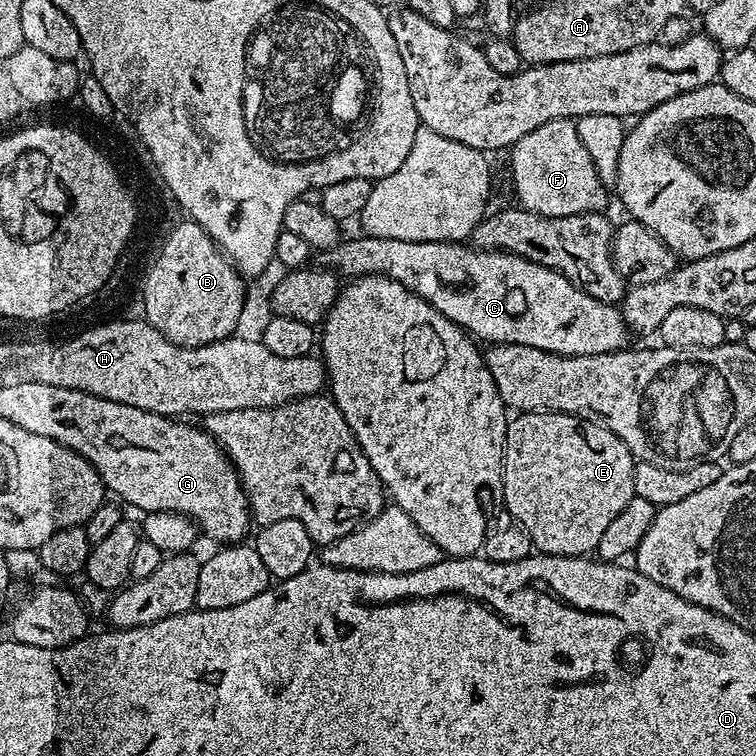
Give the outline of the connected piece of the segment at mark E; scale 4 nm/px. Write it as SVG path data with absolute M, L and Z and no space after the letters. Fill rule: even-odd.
M521 412L509 419L506 430L504 498L502 504L511 516L518 518L518 522L522 522L522 526L526 526L526 530L532 539L533 549L537 553L546 556L588 556L595 553L606 526L610 526L610 522L614 522L614 518L618 518L618 514L622 514L626 502L630 502L630 498L636 495L634 490L634 466L636 463L632 451L609 428L605 428L603 423L597 422L595 419L585 418L583 415L567 416L565 412Z

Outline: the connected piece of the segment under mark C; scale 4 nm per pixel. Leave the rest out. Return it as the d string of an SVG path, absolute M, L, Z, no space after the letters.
M367 235L361 239L344 238L334 248L317 251L315 263L325 270L335 270L344 278L387 274L411 292L419 294L423 300L430 302L430 306L434 306L434 310L450 318L459 328L485 345L534 346L534 350L546 350L559 356L606 354L629 347L630 329L624 321L623 311L617 305L590 298L590 294L583 292L578 285L571 284L565 276L546 266L538 266L538 262L530 262L518 254L469 246L464 242L395 241L394 238Z

